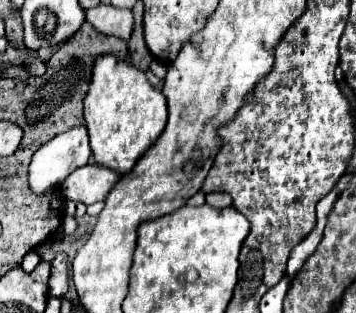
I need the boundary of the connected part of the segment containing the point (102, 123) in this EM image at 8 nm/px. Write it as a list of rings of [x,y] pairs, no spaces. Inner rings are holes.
[[[112,54],[94,60],[90,90],[84,98],[84,120],[94,160],[114,172],[126,174],[166,126],[166,98],[152,88],[146,74]]]

